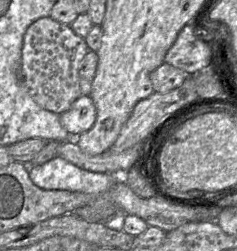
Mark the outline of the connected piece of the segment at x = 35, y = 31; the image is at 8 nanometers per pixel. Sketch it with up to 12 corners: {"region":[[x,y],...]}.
{"region":[[50,16],[28,27],[20,79],[62,114],[81,96],[88,50]]}

